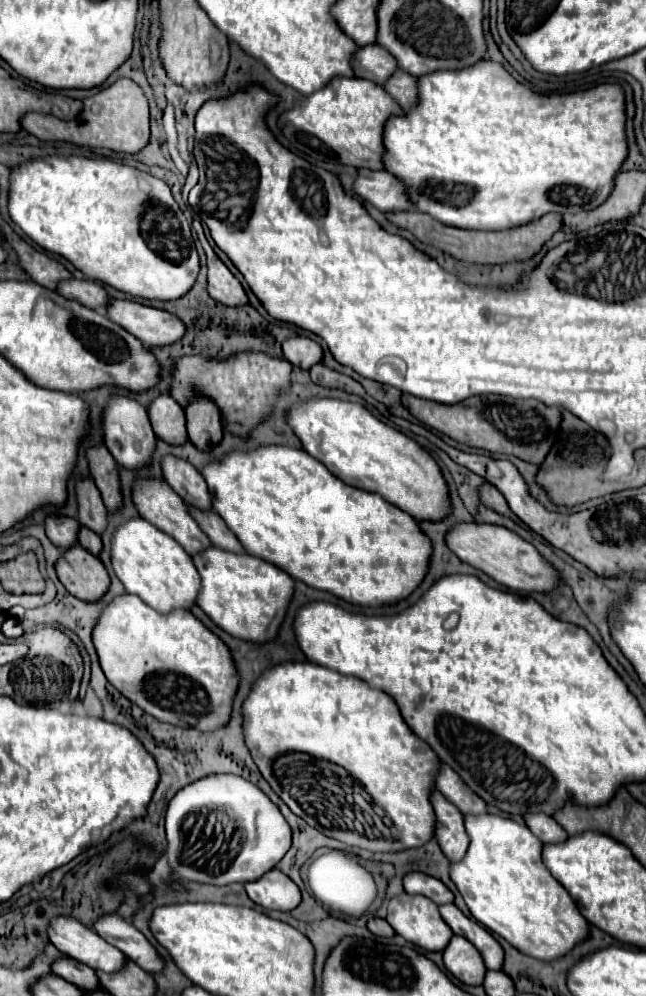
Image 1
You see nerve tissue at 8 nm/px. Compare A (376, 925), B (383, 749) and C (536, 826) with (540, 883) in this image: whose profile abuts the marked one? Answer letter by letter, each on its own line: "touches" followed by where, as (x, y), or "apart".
A: apart
B: touches (435, 774)
C: touches (534, 833)

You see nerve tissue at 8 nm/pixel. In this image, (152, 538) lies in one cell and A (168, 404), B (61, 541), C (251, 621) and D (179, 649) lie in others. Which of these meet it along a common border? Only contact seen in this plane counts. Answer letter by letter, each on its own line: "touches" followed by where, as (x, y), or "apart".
A: apart
B: apart
C: touches (198, 576)
D: touches (152, 606)

